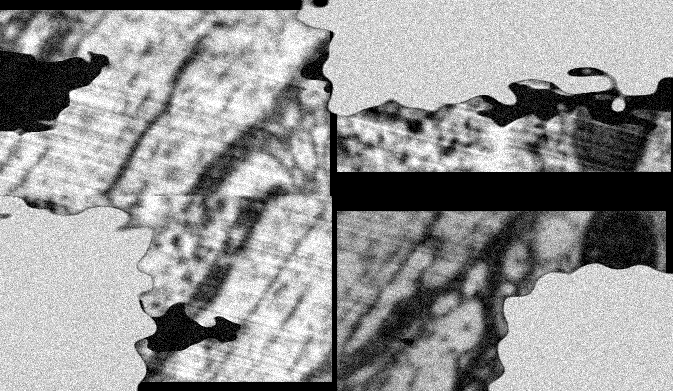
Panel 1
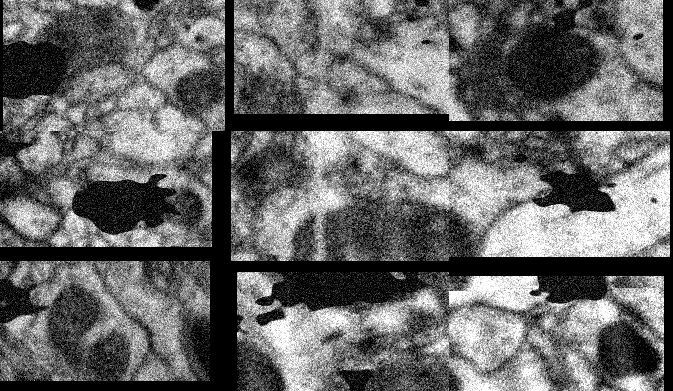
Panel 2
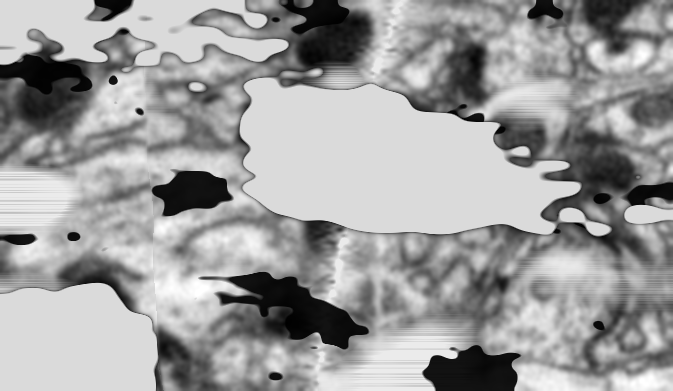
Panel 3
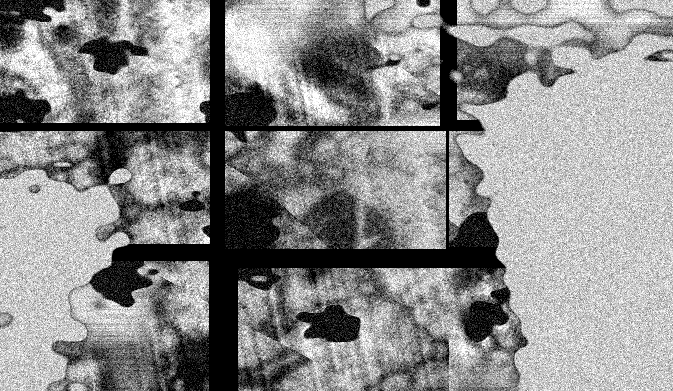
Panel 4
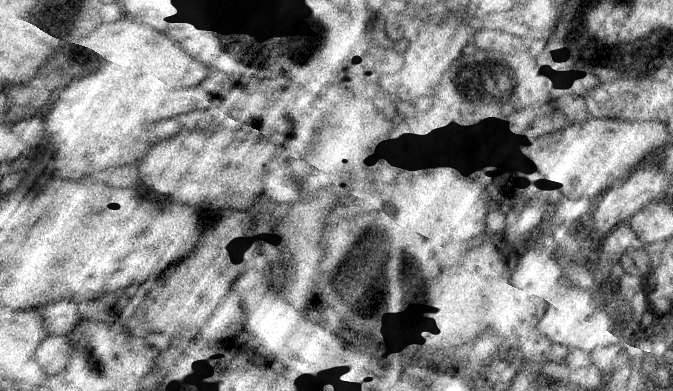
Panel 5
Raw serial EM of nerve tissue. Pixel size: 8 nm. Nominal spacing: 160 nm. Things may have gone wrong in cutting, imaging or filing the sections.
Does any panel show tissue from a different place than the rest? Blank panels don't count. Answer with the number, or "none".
1

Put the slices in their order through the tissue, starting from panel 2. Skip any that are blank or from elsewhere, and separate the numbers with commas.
2, 4, 5, 3

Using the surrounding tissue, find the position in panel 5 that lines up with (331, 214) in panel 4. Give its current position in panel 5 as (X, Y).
(367, 237)

